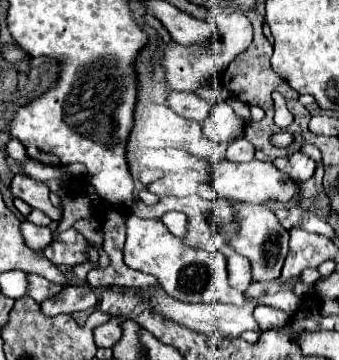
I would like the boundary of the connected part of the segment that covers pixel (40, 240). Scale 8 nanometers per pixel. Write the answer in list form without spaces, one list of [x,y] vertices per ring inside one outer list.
[[[24,220],[22,222],[22,238],[24,238],[28,248],[40,250],[40,248],[46,248],[50,244],[52,232],[48,226],[36,226],[30,220]]]

